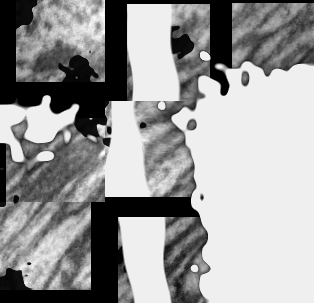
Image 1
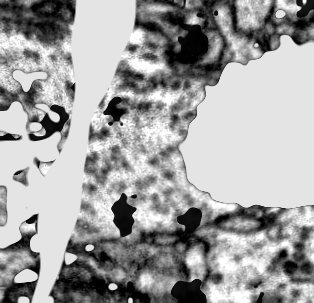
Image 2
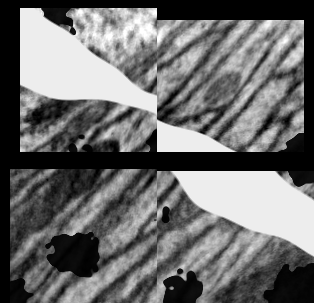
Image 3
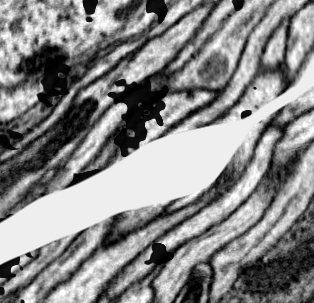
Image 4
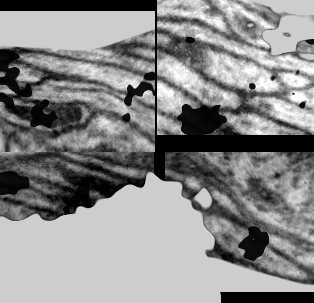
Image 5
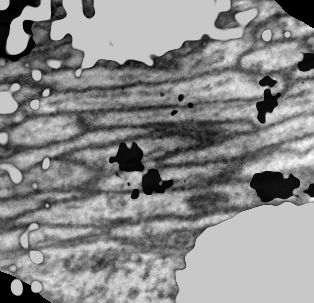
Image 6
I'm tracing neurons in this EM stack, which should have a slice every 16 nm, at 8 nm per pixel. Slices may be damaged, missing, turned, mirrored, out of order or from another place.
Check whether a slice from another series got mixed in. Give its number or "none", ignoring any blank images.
2

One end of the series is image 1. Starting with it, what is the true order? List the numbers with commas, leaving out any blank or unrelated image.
1, 3, 4, 5, 6

